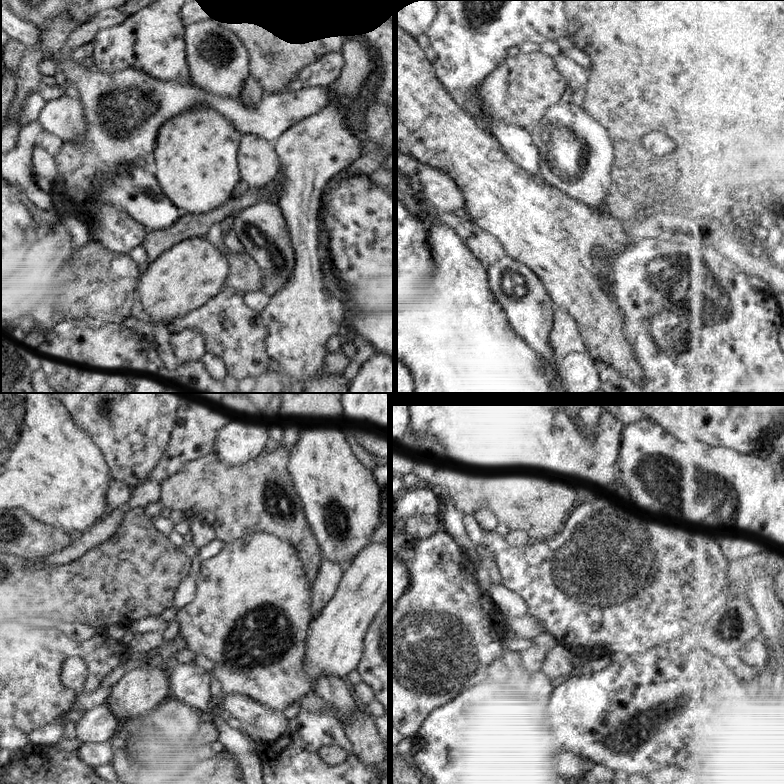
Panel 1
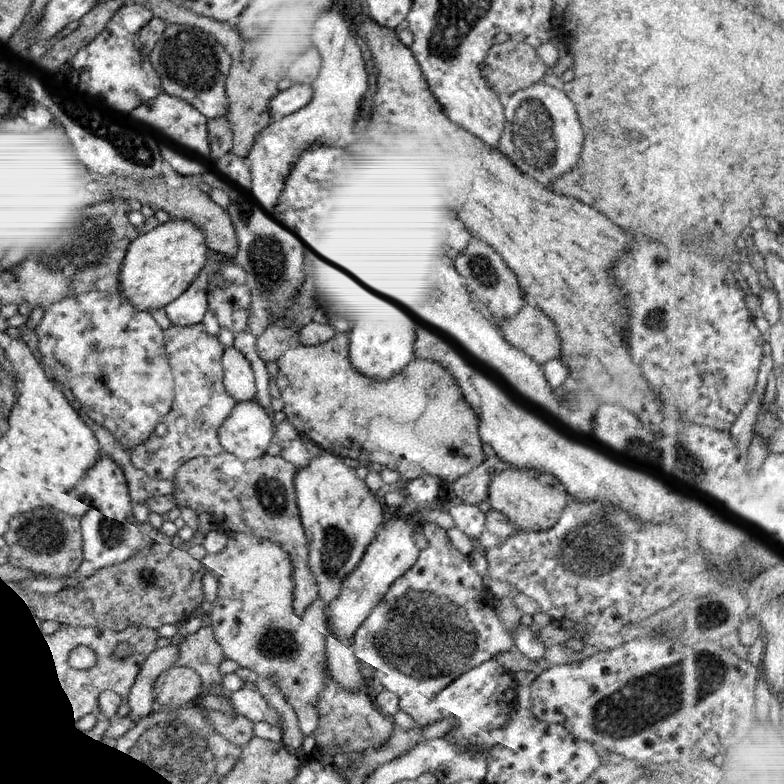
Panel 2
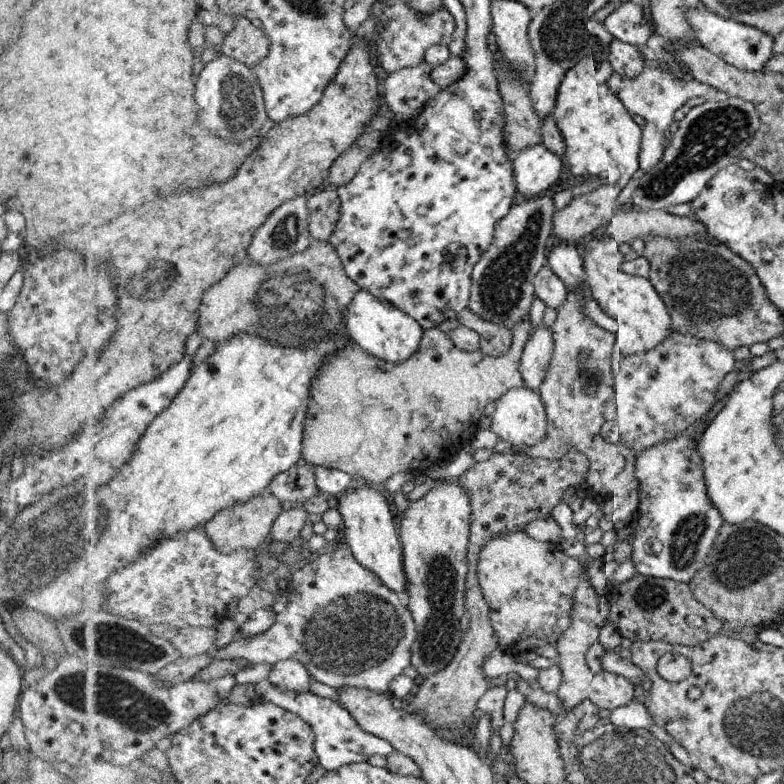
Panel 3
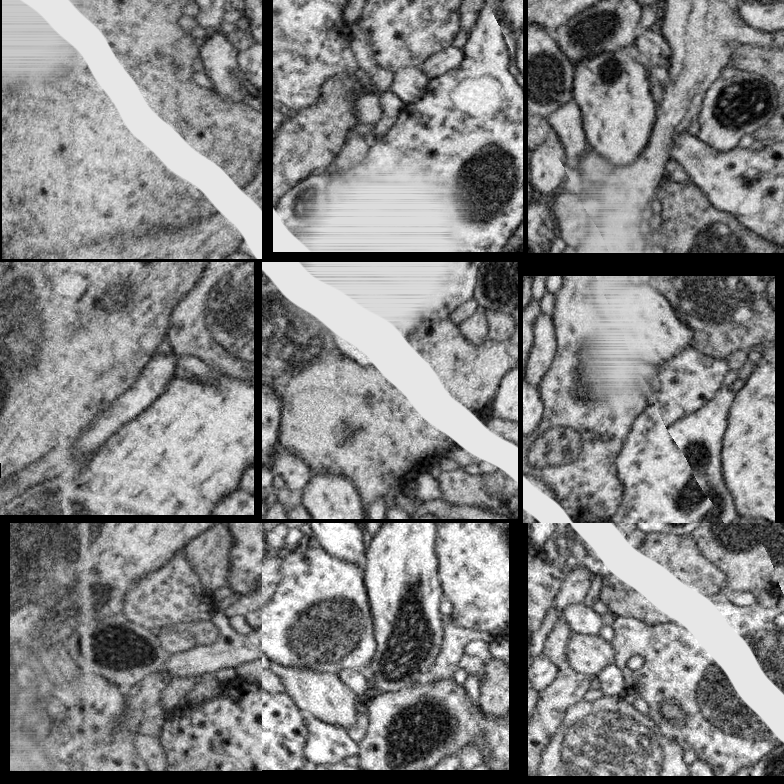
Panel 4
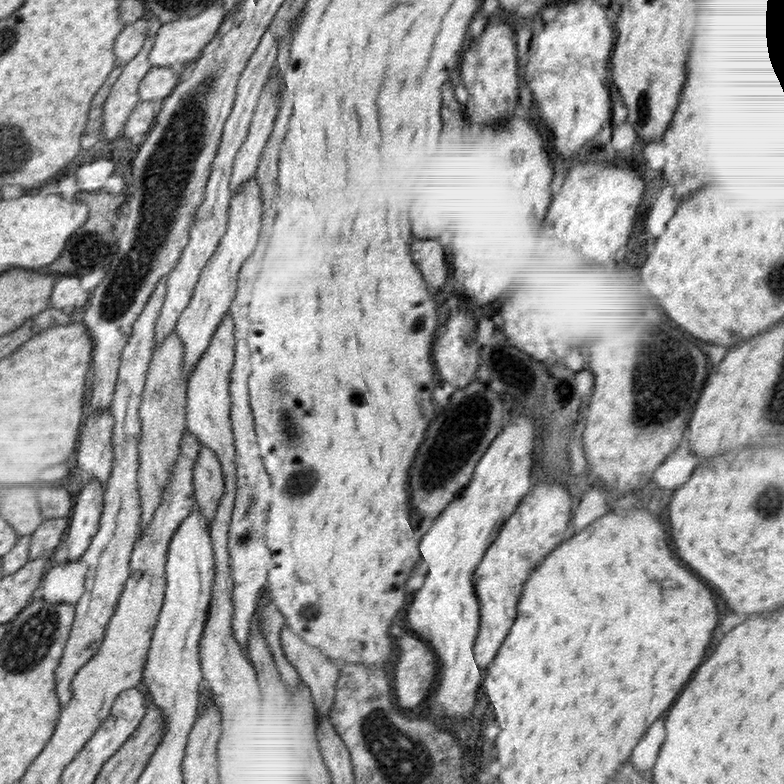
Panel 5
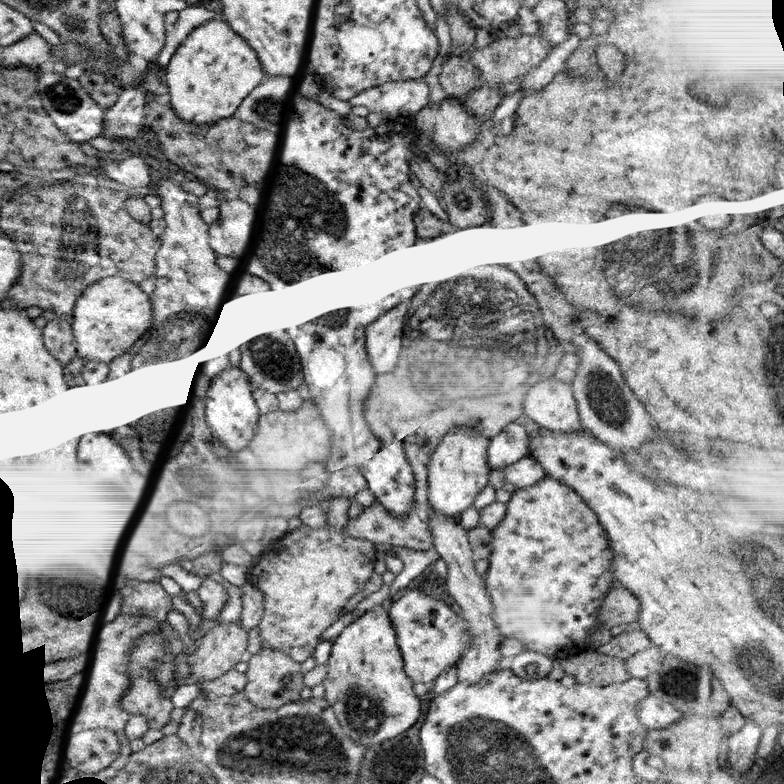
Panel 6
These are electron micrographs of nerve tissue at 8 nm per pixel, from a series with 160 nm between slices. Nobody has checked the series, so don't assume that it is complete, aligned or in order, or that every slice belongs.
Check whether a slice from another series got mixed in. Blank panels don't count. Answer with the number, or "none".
5

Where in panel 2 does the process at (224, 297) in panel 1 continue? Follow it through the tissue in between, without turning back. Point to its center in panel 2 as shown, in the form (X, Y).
(230, 303)

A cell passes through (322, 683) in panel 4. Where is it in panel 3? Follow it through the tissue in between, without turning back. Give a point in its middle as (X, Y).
(469, 783)

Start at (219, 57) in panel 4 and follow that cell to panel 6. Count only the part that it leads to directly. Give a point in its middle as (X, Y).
(550, 12)

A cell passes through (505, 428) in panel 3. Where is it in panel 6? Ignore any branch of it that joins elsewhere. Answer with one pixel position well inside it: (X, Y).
(232, 418)

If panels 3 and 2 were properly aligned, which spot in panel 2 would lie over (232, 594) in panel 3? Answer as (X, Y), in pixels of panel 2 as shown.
(545, 593)

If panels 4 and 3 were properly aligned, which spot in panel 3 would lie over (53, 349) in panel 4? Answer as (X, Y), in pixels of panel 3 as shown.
(86, 335)

